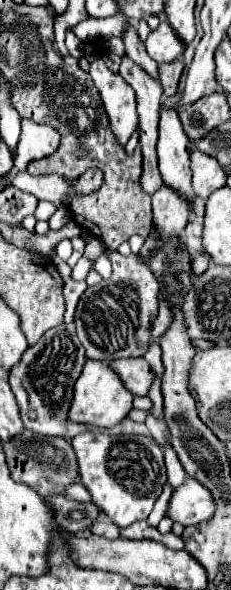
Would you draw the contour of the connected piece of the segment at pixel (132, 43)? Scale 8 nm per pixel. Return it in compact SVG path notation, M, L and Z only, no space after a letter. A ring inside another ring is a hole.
M128 24L128 26L126 26L126 30L122 32L122 42L124 42L124 46L126 46L126 54L128 54L136 64L140 64L146 72L150 72L150 76L156 78L158 64L154 64L154 60L150 60L150 56L146 56L144 42L138 38L134 24Z

